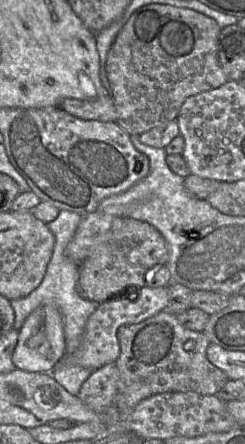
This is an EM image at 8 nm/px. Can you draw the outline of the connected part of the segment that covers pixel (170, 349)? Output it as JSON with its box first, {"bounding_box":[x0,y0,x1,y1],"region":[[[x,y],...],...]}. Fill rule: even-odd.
{"bounding_box":[115,310,229,416],"region":[[[163,310],[140,323],[122,325],[121,327],[119,327],[117,331],[117,338],[120,345],[120,354],[118,359],[115,362],[119,373],[115,404],[118,410],[121,412],[122,416],[125,416],[125,414],[130,413],[140,401],[156,394],[161,394],[166,392],[195,392],[204,396],[217,395],[217,393],[223,388],[223,386],[229,380],[227,375],[222,370],[215,367],[208,360],[206,355],[206,350],[210,342],[207,336],[203,332],[196,332],[185,328],[179,323],[176,315],[173,315],[166,310]]]}

